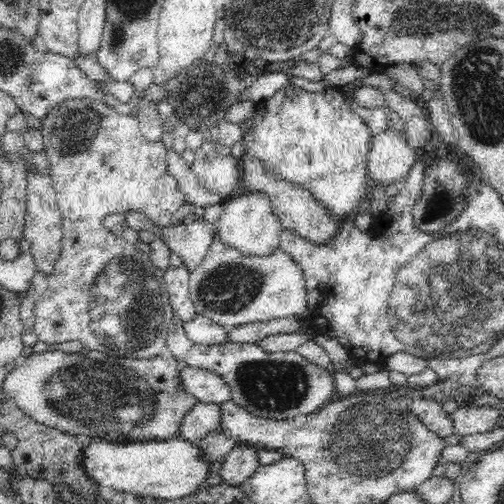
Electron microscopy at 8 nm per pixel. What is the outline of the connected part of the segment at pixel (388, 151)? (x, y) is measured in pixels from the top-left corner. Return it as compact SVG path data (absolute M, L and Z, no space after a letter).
M385 130L375 134L371 140L370 154L367 155L367 180L370 186L387 187L393 182L406 178L416 162L417 148L404 139L400 131Z

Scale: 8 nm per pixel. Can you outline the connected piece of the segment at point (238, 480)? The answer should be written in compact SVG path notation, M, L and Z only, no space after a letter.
M239 443L221 461L218 474L228 486L240 488L259 466L258 448Z

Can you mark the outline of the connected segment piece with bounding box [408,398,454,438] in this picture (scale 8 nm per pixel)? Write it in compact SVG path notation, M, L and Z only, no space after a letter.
M434 399L414 400L412 404L408 405L408 411L418 417L430 431L442 435L442 438L454 434L454 421L452 421L450 413L445 412Z

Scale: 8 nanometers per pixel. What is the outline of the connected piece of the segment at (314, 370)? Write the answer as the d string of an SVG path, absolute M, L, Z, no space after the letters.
M174 317L167 335L167 349L184 366L198 367L222 375L230 385L230 400L260 418L293 419L299 414L319 411L335 397L331 368L322 368L298 352L266 352L256 343L226 342L213 346L195 344L188 338L182 321Z

